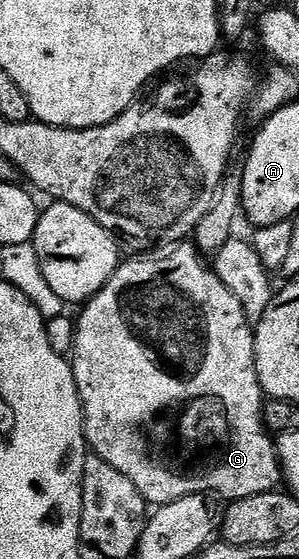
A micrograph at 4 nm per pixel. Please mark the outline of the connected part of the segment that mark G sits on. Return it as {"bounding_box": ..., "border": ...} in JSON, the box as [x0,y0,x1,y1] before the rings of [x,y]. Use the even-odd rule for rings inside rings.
{"bounding_box":[70,242,282,506],"border":[[[180,242],[175,246],[169,247],[165,252],[168,252],[165,256],[156,256],[160,254],[148,254],[143,258],[132,258],[136,260],[125,259],[120,267],[117,268],[115,274],[113,274],[106,282],[106,286],[102,286],[102,290],[98,290],[98,294],[94,294],[91,300],[87,301],[87,303],[79,309],[79,312],[81,312],[80,317],[76,320],[76,337],[72,340],[72,356],[70,355],[70,363],[72,365],[72,374],[74,376],[74,382],[76,383],[76,389],[80,395],[80,405],[84,411],[84,439],[87,447],[91,449],[95,455],[102,457],[106,462],[110,462],[110,466],[114,466],[114,470],[122,470],[122,474],[126,474],[126,478],[130,478],[130,482],[134,482],[134,486],[138,486],[138,490],[144,495],[145,501],[152,506],[169,504],[175,500],[181,500],[187,496],[195,496],[197,494],[215,494],[217,497],[225,496],[225,501],[231,502],[234,500],[241,500],[242,498],[257,496],[258,494],[266,494],[267,492],[279,489],[282,484],[280,459],[276,453],[275,439],[273,439],[268,429],[264,426],[263,411],[266,393],[264,389],[260,387],[260,379],[256,373],[256,338],[253,325],[244,313],[243,306],[240,304],[238,298],[226,288],[222,279],[218,278],[218,274],[209,267],[205,257],[197,252],[195,243]]]}

